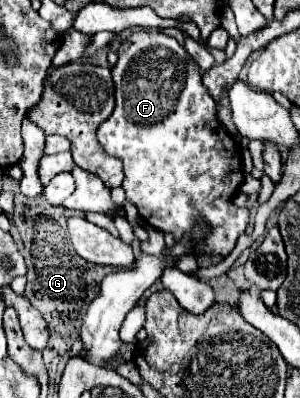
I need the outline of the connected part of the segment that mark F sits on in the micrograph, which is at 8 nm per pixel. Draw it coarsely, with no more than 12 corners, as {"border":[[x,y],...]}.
{"border":[[138,30],[98,126],[126,200],[226,258],[244,166],[198,64]]}

